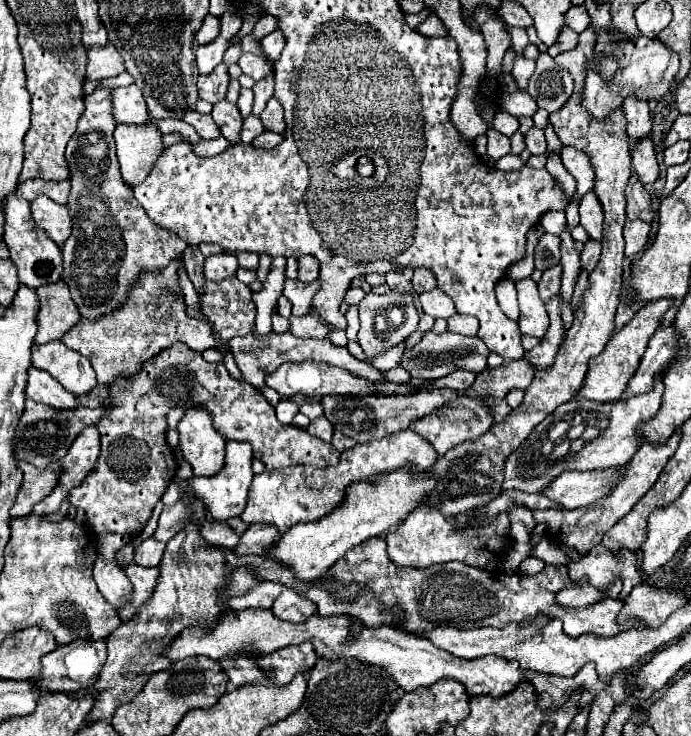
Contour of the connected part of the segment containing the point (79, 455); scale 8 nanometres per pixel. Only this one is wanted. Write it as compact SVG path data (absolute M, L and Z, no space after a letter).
M87 427L81 431L81 435L73 441L73 445L69 447L65 459L61 461L63 467L63 475L59 479L59 487L55 487L55 491L43 499L41 503L37 503L33 507L33 515L45 515L45 513L57 513L61 507L61 501L65 499L65 495L77 487L97 465L97 457L99 457L99 431L97 427Z

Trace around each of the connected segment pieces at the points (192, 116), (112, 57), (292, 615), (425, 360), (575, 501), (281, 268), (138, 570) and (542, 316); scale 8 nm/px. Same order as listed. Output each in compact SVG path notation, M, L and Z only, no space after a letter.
M187 111L187 115L183 115L183 121L187 121L189 125L193 125L203 139L215 139L215 137L219 137L219 127L215 125L215 121L213 121L211 115L201 115L197 111Z
M107 43L105 47L89 47L87 49L87 73L89 81L101 81L105 77L115 77L123 73L123 59L117 49Z
M285 589L273 603L271 607L273 615L281 621L289 621L289 623L301 623L305 619L309 619L311 615L315 615L317 607L313 601L299 597L295 591Z
M427 331L417 345L405 349L403 359L401 359L401 367L405 371L409 371L411 377L421 377L421 379L439 379L439 377L445 377L457 369L483 373L487 369L489 353L491 351L487 349L487 345L479 337L467 337L467 335L451 333L451 331L437 335L433 331Z
M615 469L563 471L541 491L541 495L565 509L577 509L599 501L615 485L615 481Z
M275 257L271 263L271 273L267 281L263 283L263 289L255 293L255 305L257 305L257 319L255 319L255 333L267 335L271 333L271 313L273 305L283 293L285 287L285 257Z
M129 563L125 569L125 575L129 577L131 585L133 585L133 595L129 597L129 601L119 609L119 617L121 621L127 621L131 619L131 611L135 611L135 607L139 607L139 603L145 603L147 601L147 595L151 595L151 591L155 589L155 583L157 583L157 573L159 569L147 569L147 567L139 567L135 563Z
M521 279L515 283L515 287L521 309L521 317L517 321L519 329L523 335L533 335L541 339L549 327L549 317L543 301L539 299L537 283L533 279Z

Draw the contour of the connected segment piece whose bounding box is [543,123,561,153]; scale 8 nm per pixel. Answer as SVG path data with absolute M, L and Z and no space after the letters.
M547 123L547 127L543 131L545 131L545 137L547 137L547 153L549 151L557 151L559 153L561 151L561 143L559 143L559 137L555 135L551 123Z

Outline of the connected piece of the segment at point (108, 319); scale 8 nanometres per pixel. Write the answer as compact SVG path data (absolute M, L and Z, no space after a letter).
M173 259L167 267L155 271L143 271L135 283L131 283L129 295L123 307L111 311L109 315L101 315L99 319L81 319L73 329L63 335L63 343L85 355L95 373L99 383L113 383L121 375L139 373L141 367L155 357L159 351L167 349L175 341L187 343L193 351L205 351L215 347L215 339L211 327L197 319L185 315L183 307L183 293L177 279L179 259Z

